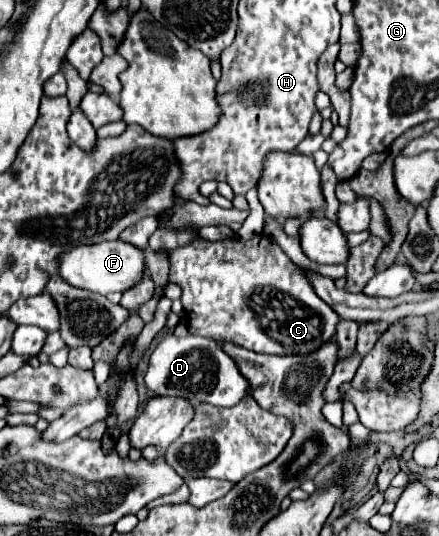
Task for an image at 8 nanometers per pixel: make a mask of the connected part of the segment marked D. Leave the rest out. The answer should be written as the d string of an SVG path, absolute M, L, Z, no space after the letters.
M165 337L151 353L151 367L147 369L145 383L157 395L185 397L191 405L211 403L217 407L233 407L247 393L247 379L239 373L235 361L221 349L217 339L211 337Z

